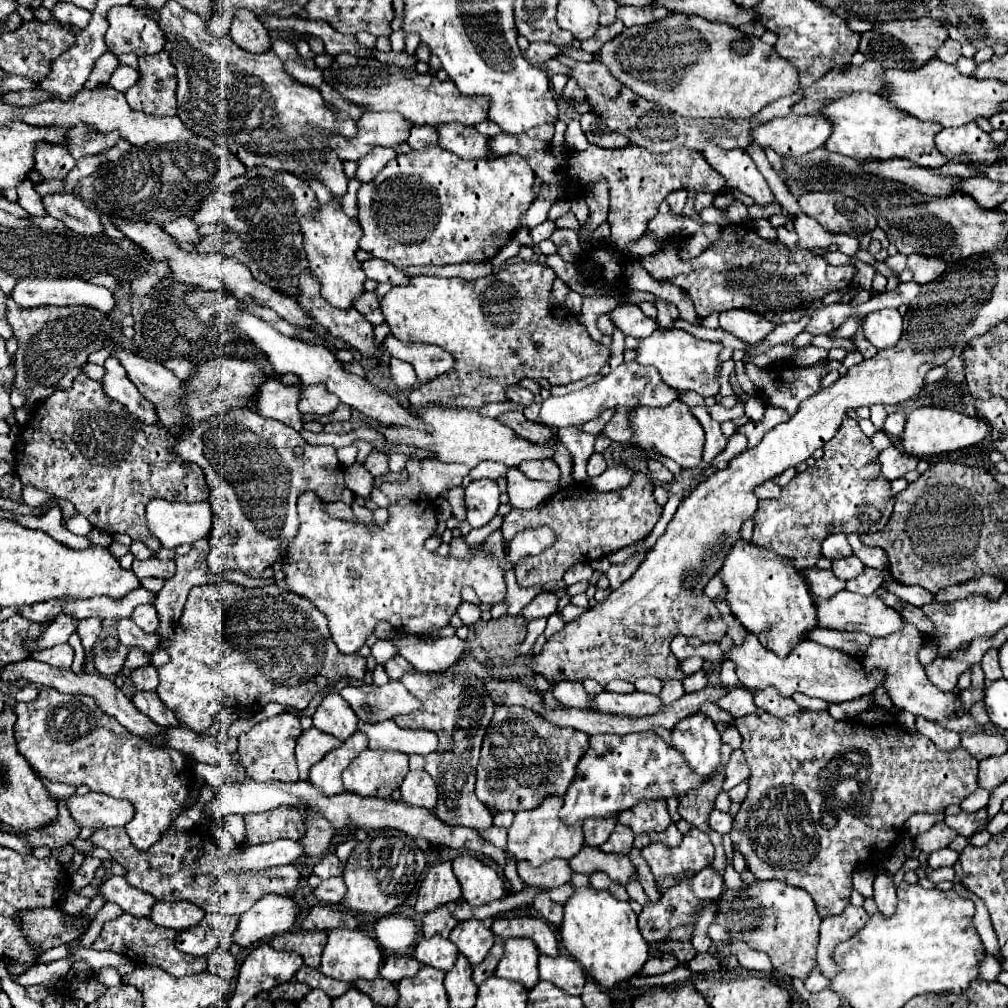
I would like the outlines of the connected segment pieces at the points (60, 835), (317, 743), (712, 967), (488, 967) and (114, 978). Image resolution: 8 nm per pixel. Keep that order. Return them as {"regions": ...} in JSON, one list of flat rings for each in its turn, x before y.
{"regions":[[[59,804,59,816,51,824,35,828,35,830,29,830,29,832,25,832,21,836,31,846,61,848,61,846,69,844,77,834,79,834,79,828,75,826,75,820,67,812,67,808]],[[311,726,309,730,305,730,299,738,297,738,297,748,295,748,295,756,297,756,297,766,299,766,299,778,307,780,309,776,309,768,319,762,329,750,339,748,343,742,331,734,325,734,321,730,317,730,315,726]],[[697,954,693,960,685,964,691,972,717,972,721,968,719,960,713,958,711,954]],[[495,942,493,948,489,950,489,954,485,956,485,960,473,966,473,982,475,982,477,986,479,986,485,978,489,978,489,976,495,974,495,968,497,968,501,956,503,956,503,946,501,946,501,942]],[[105,966,99,972,95,972,95,980,101,982,103,986,113,986,113,984,121,984,121,976,113,966]]]}

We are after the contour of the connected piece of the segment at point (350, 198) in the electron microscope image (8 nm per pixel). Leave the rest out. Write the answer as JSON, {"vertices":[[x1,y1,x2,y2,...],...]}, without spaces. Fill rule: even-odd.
{"vertices":[[351,178,349,180,349,188,347,188,347,194,341,198,343,202,343,210,347,210,347,214,355,216,357,218,357,190,359,190,359,180]]}

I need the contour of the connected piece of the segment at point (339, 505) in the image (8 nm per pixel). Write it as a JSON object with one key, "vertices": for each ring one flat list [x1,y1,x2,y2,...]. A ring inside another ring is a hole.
{"vertices":[[323,502,323,506,325,506,327,514,331,514,335,518,353,518,351,508,347,504,343,504,343,502]]}

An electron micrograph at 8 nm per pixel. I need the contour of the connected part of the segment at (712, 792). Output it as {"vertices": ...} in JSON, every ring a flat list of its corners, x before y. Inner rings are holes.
{"vertices":[[711,776,699,788,689,790,679,798,679,816,687,820,693,828,699,828,705,834,715,834,709,830,709,812,713,810,715,796,723,790,723,776]]}

